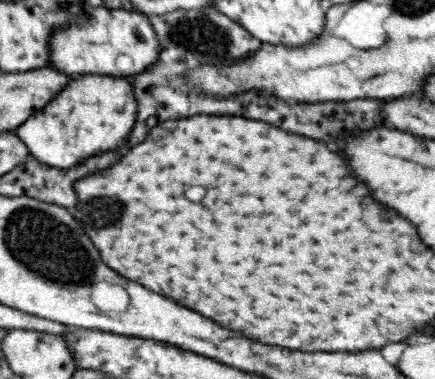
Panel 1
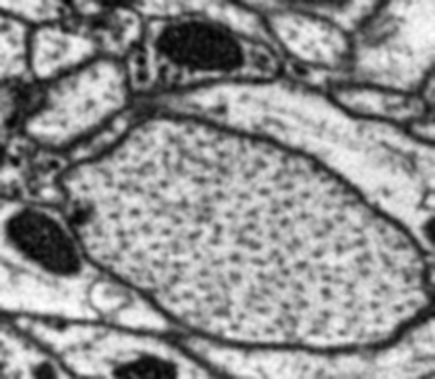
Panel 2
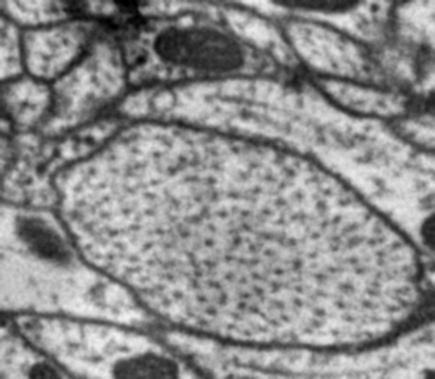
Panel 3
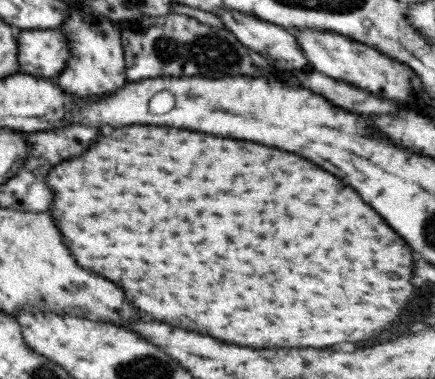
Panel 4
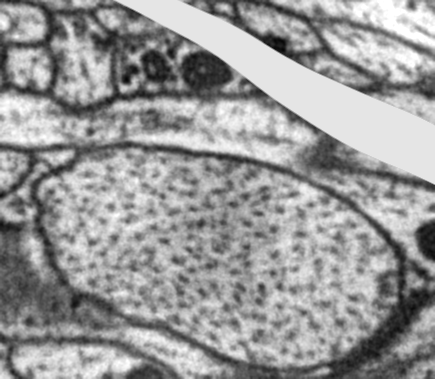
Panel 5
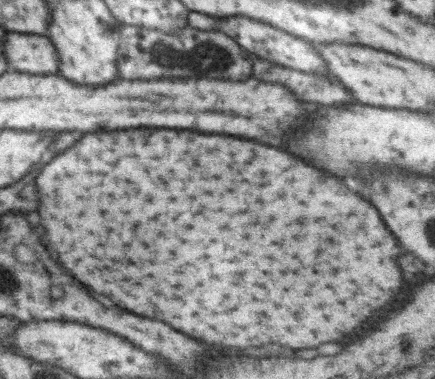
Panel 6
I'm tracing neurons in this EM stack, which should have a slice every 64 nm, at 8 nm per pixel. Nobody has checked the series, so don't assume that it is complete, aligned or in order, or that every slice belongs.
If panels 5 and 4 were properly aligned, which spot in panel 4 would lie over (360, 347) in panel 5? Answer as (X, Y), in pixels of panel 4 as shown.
(372, 325)

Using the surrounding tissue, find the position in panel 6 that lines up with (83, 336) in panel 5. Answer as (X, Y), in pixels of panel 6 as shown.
(92, 319)

